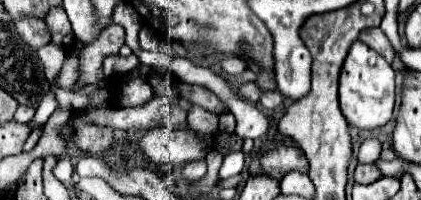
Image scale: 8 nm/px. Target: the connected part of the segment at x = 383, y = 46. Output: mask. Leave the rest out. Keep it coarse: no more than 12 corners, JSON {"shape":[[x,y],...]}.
{"shape":[[379,27],[361,31],[359,41],[393,61],[395,51]]}

